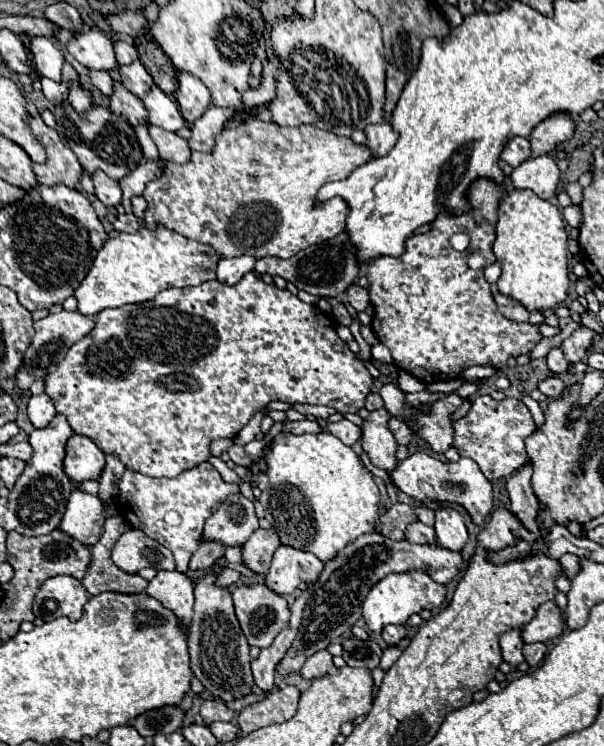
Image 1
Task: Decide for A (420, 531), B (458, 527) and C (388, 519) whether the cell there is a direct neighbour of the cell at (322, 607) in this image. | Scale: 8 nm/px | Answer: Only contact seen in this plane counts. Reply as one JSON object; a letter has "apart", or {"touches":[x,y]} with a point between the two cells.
{"A":{"touches":[419,543]},"B":{"touches":[447,548]},"C":{"touches":[387,537]}}

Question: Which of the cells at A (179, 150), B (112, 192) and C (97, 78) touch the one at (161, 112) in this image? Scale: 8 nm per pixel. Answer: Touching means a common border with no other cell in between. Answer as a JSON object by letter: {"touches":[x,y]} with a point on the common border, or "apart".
{"A":{"touches":[163,128]},"B":"apart","C":"apart"}

